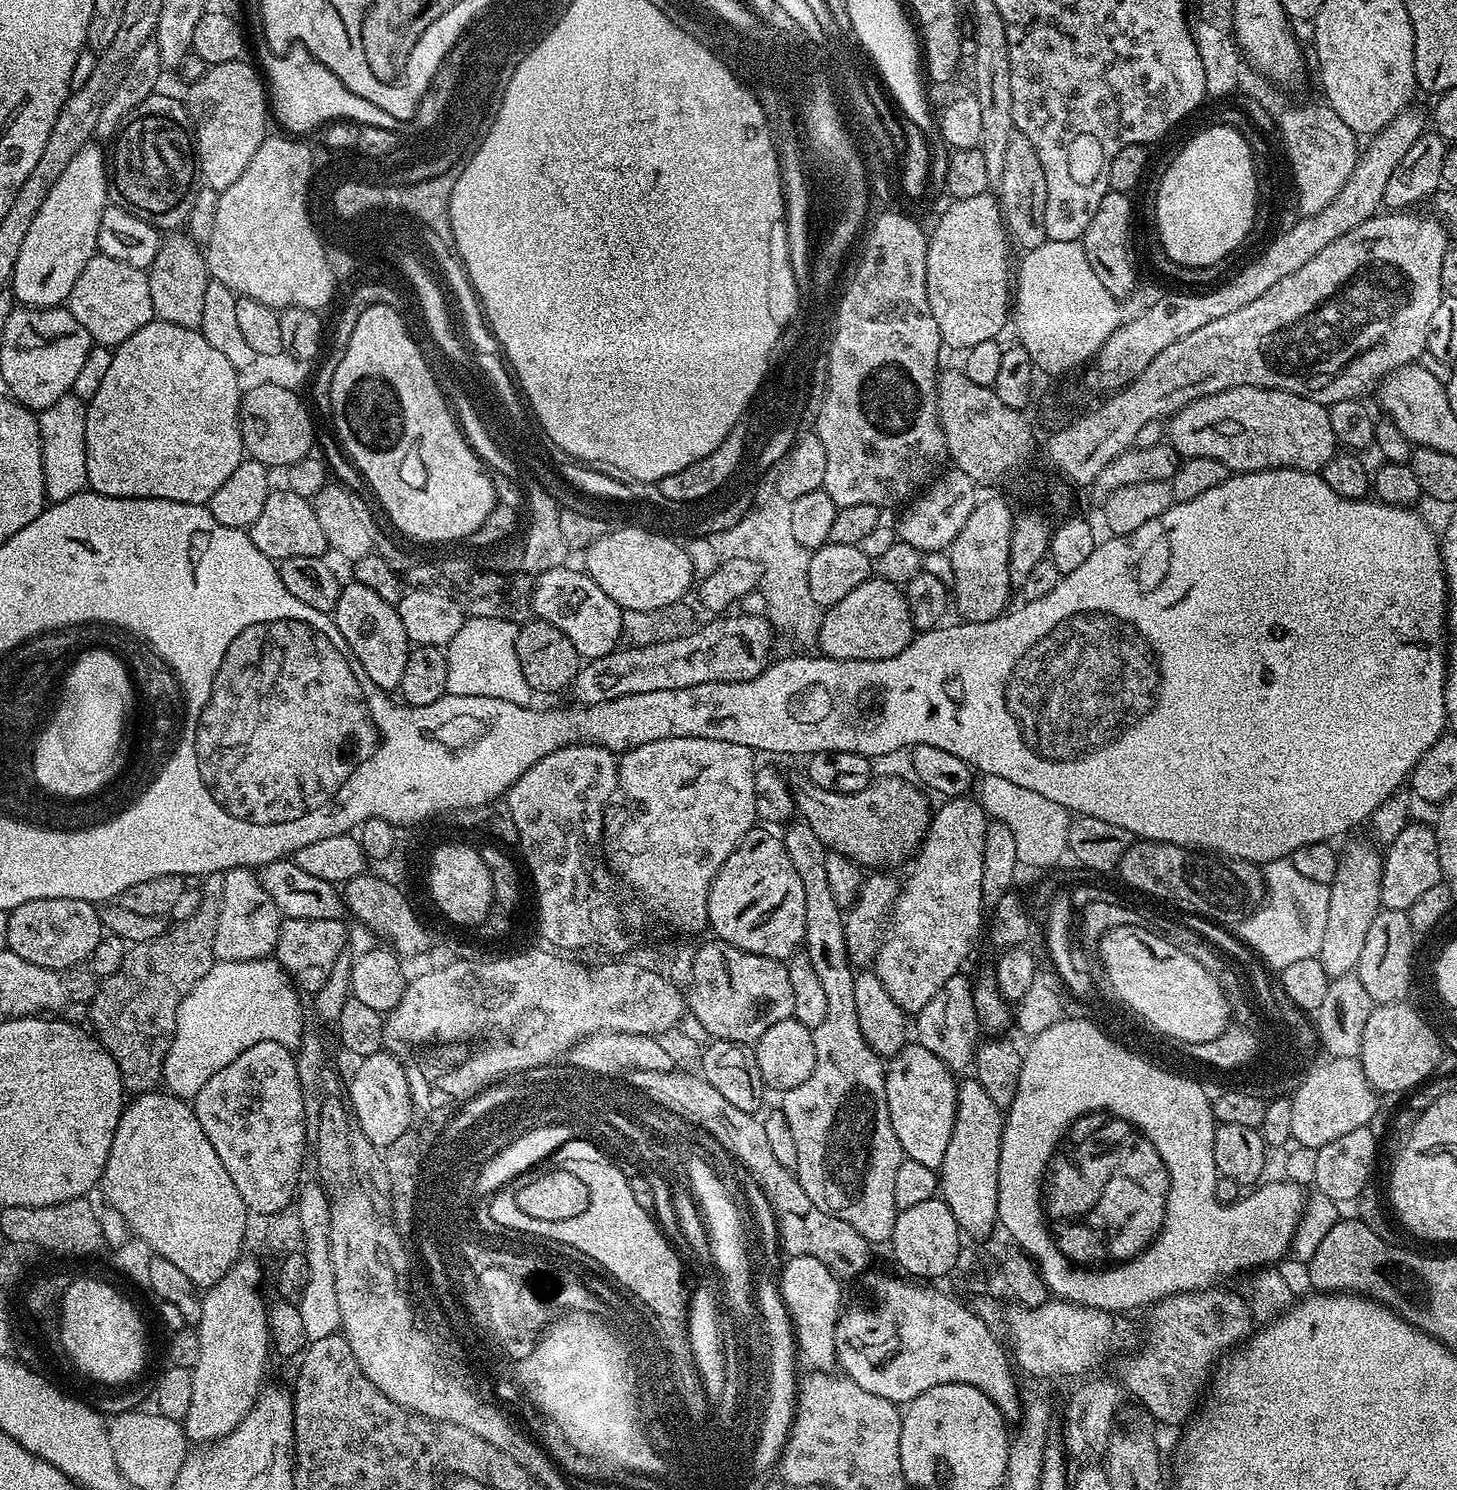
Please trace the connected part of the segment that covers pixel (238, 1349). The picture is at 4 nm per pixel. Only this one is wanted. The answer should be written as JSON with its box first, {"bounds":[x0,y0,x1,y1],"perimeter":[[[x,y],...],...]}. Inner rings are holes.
{"bounds":[182,1254,270,1443],"perimeter":[[[244,1254],[213,1288],[203,1293],[198,1325],[202,1338],[202,1355],[198,1358],[198,1366],[190,1370],[194,1395],[190,1398],[190,1410],[186,1410],[186,1418],[182,1422],[186,1436],[193,1443],[212,1443],[233,1432],[246,1418],[246,1414],[250,1414],[254,1402],[260,1396],[260,1389],[265,1387],[264,1367],[268,1364],[268,1352],[270,1356],[270,1337],[266,1299],[260,1293],[260,1283],[263,1280],[264,1272],[260,1269],[259,1262]]]}

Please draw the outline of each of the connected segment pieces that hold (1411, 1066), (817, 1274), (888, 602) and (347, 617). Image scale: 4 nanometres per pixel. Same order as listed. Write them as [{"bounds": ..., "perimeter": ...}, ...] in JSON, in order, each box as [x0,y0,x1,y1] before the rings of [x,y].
[{"bounds":[1359,1002,1441,1093],"perimeter":[[[1408,1002],[1376,1004],[1370,1018],[1366,1018],[1366,1030],[1362,1030],[1359,1059],[1368,1084],[1377,1093],[1411,1093],[1435,1073],[1441,1055],[1441,1038],[1439,1040],[1436,1037],[1435,1030],[1408,1005]]]},{"bounds":[779,1256,842,1370],"perimeter":[[[788,1256],[779,1269],[779,1292],[795,1333],[795,1347],[816,1370],[828,1370],[836,1364],[836,1318],[842,1298],[836,1283],[837,1277],[818,1258]]]},{"bounds":[818,578,914,660],"perimeter":[[[870,578],[866,582],[862,582],[862,586],[850,590],[850,594],[846,594],[846,598],[842,598],[842,602],[827,609],[818,625],[818,631],[820,631],[819,651],[835,660],[894,658],[894,654],[902,654],[902,650],[906,650],[906,646],[914,635],[910,606],[906,602],[901,585],[891,584],[879,578]]]},{"bounds":[334,582,410,693],"perimeter":[[[348,582],[341,587],[334,619],[342,638],[346,638],[350,650],[354,650],[354,658],[362,662],[362,670],[366,670],[372,681],[385,692],[395,693],[406,671],[406,658],[410,651],[401,609],[386,602],[386,598],[378,598],[370,586]]]}]

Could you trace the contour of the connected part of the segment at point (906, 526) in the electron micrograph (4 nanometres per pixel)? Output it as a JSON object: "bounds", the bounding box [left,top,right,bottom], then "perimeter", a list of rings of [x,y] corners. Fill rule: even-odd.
{"bounds":[894,466,978,553],"perimeter":[[[955,466],[945,469],[943,473],[937,475],[928,485],[927,488],[913,497],[904,507],[906,507],[895,521],[894,527],[897,532],[899,541],[903,544],[914,546],[921,553],[945,551],[953,542],[954,538],[966,524],[966,519],[973,513],[978,503],[977,485],[965,471]]]}

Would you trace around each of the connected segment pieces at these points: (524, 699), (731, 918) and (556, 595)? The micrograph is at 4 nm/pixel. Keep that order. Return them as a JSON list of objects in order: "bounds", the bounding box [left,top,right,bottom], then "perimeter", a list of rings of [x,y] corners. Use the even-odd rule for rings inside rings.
[{"bounds":[446,616,534,708],"perimeter":[[[468,616],[461,623],[458,634],[454,634],[454,638],[446,646],[447,695],[502,698],[523,708],[529,707],[533,703],[534,693],[530,682],[526,682],[526,674],[522,674],[522,666],[518,663],[516,639],[519,633],[519,627],[512,620]]]},{"bounds":[708,826,806,962],"perimeter":[[[754,826],[740,839],[740,845],[730,854],[730,858],[726,858],[712,880],[712,889],[708,891],[708,924],[716,931],[713,932],[715,939],[744,952],[784,962],[795,955],[804,943],[806,893],[802,891],[802,882],[790,863],[790,854],[786,854],[783,839],[772,832],[775,831]]]},{"bounds":[532,567,624,660],"perimeter":[[[579,567],[547,568],[535,577],[536,589],[532,592],[532,608],[535,619],[550,622],[550,626],[558,626],[570,642],[574,642],[574,650],[585,660],[602,658],[615,652],[622,640],[624,631],[624,612],[608,597],[588,573]]]}]

